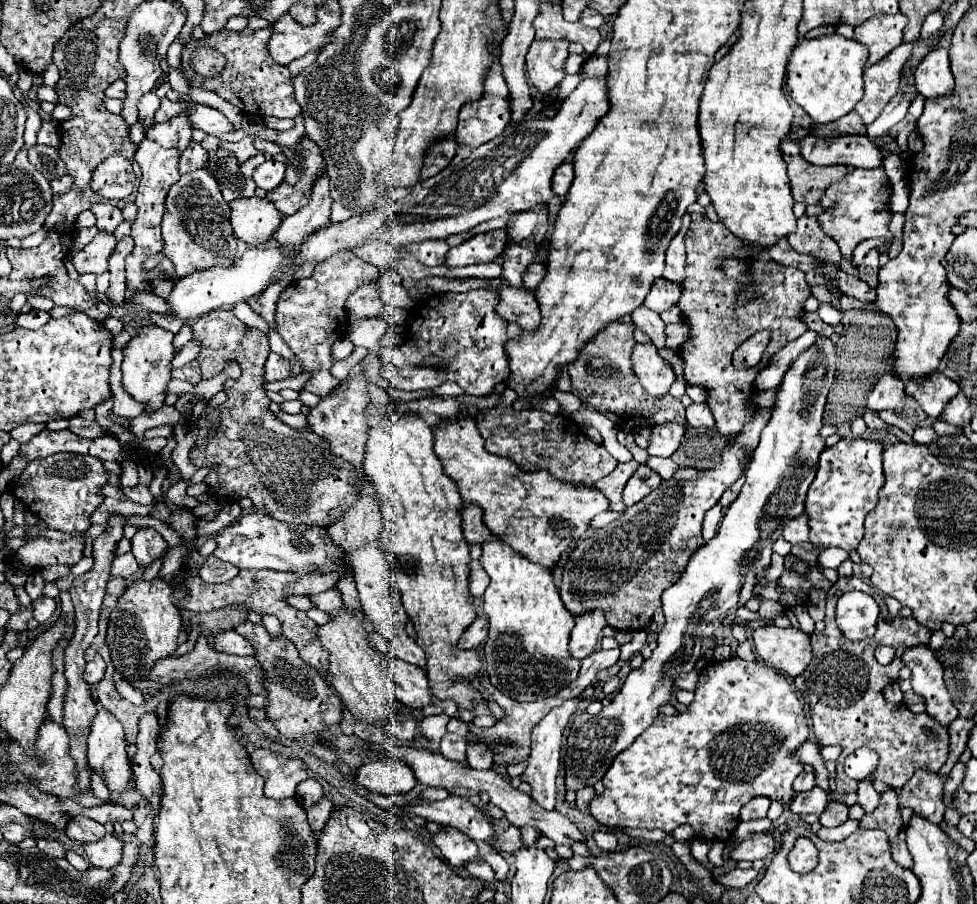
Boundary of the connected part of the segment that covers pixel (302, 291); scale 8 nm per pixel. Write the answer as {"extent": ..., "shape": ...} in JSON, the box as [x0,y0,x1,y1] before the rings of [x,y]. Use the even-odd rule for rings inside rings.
{"extent":[275,251,379,397],"shape":[[[341,251],[329,257],[327,261],[319,263],[319,267],[315,267],[313,277],[291,283],[279,295],[277,311],[275,311],[275,331],[299,357],[303,369],[311,371],[311,379],[305,385],[307,391],[325,397],[327,393],[331,393],[331,389],[339,385],[339,381],[331,375],[329,369],[333,365],[331,345],[335,339],[341,339],[347,329],[345,301],[357,287],[377,279],[379,279],[379,271],[375,265],[355,257],[353,251]]]}

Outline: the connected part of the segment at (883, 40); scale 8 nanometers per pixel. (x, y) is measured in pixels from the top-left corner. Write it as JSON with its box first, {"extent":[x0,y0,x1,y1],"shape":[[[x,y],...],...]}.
{"extent":[853,13,907,67],"shape":[[[897,13],[891,17],[887,15],[871,17],[855,27],[853,39],[869,49],[867,67],[879,63],[885,55],[889,55],[899,45],[899,41],[903,41],[905,25],[907,25],[907,17]]]}

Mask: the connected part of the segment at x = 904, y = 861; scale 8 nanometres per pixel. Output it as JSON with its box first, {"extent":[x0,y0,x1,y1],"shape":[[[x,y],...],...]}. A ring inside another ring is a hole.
{"extent":[859,789,913,867],"shape":[[[889,789],[881,795],[879,807],[873,813],[863,815],[863,819],[859,821],[859,827],[861,829],[883,829],[889,835],[893,859],[901,867],[913,867],[913,857],[905,843],[905,825],[901,821],[899,797],[895,789]]]}

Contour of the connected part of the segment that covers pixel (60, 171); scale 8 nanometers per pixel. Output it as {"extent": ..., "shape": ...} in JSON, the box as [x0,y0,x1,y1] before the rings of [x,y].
{"extent":[29,145,65,179],"shape":[[[33,145],[29,149],[29,161],[47,177],[57,179],[65,175],[65,165],[55,147],[49,145]]]}

